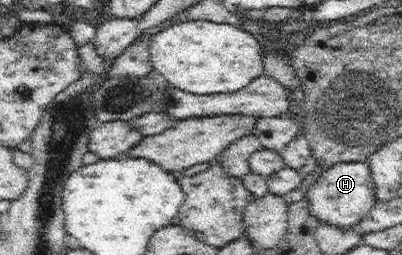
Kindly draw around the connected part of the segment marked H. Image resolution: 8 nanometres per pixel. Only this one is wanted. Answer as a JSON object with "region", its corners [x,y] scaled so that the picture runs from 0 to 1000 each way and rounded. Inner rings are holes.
{"region":[[[913,631],[843,635],[791,682],[754,780],[764,780],[769,831],[794,855],[796,871],[836,882],[853,902],[883,894],[900,851],[935,804],[933,722],[923,706]]]}

